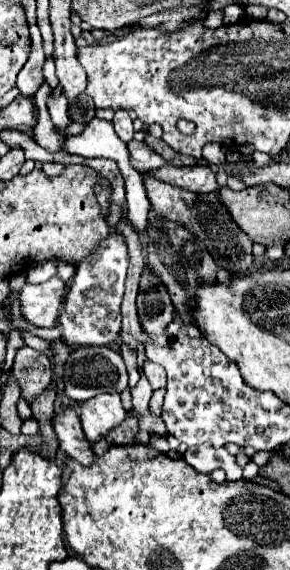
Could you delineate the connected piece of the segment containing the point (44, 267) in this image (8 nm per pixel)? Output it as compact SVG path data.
M42 261L42 263L36 263L32 269L28 269L28 283L42 283L54 275L56 275L56 263Z

